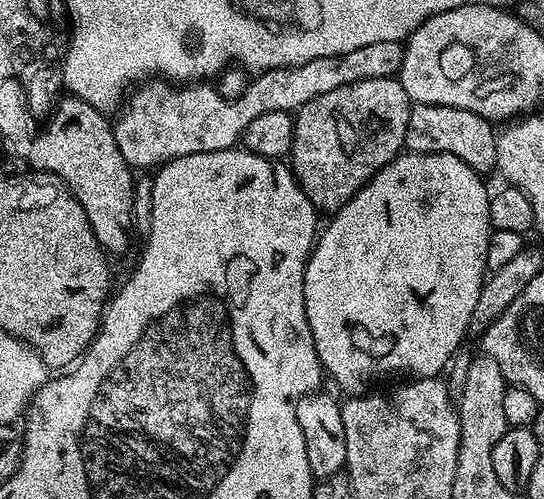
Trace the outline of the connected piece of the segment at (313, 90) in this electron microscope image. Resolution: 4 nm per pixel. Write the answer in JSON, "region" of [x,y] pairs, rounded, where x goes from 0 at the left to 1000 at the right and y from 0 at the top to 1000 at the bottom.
{"region":[[[739,82],[682,84],[682,92],[660,92],[660,100],[645,100],[629,112],[579,116],[572,124],[557,124],[540,136],[498,136],[493,144],[467,150],[450,186],[430,200],[404,192],[397,174],[384,164],[347,164],[327,174],[324,166],[301,156],[281,156],[272,166],[254,166],[235,186],[237,202],[233,202],[233,192],[228,206],[221,210],[213,226],[217,228],[215,240],[211,238],[208,248],[211,285],[219,293],[219,309],[226,309],[237,335],[246,341],[281,341],[298,329],[309,329],[314,321],[327,321],[368,305],[419,305],[434,291],[428,289],[434,281],[438,287],[449,275],[454,253],[469,244],[476,228],[537,226],[555,216],[566,200],[583,196],[586,188],[601,188],[601,180],[623,180],[623,172],[638,172],[645,164],[667,164],[682,156],[728,154],[741,132],[743,114],[744,88]]]}

